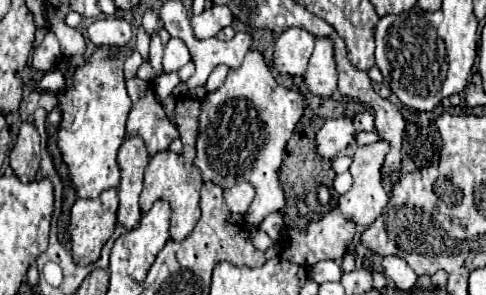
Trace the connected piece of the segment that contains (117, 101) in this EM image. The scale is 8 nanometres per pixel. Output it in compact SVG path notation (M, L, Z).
M108 47L96 49L86 65L74 71L72 85L58 93L58 101L62 107L62 121L56 143L62 161L70 171L76 197L96 199L102 191L120 185L116 153L124 143L126 119L132 105L124 87L122 63L114 59L114 51Z

